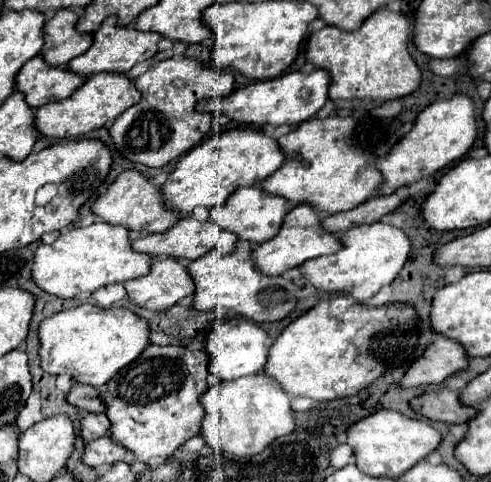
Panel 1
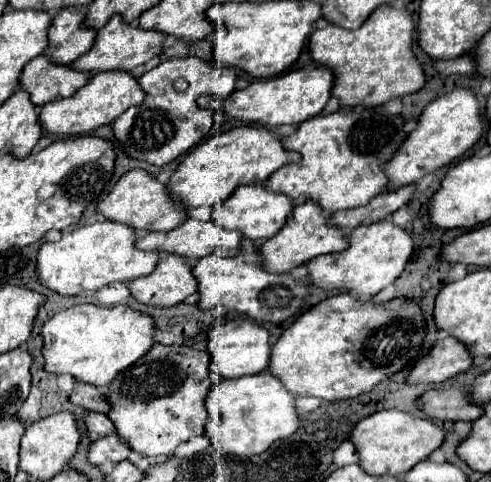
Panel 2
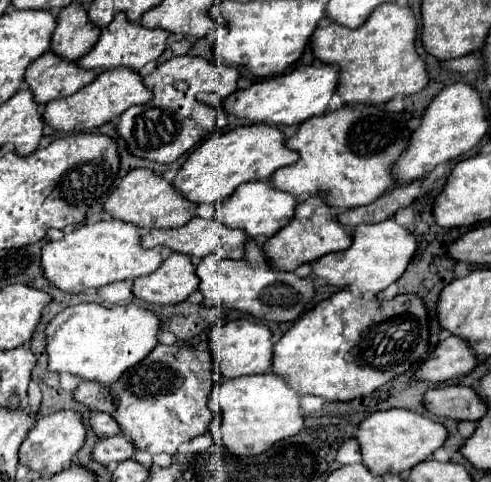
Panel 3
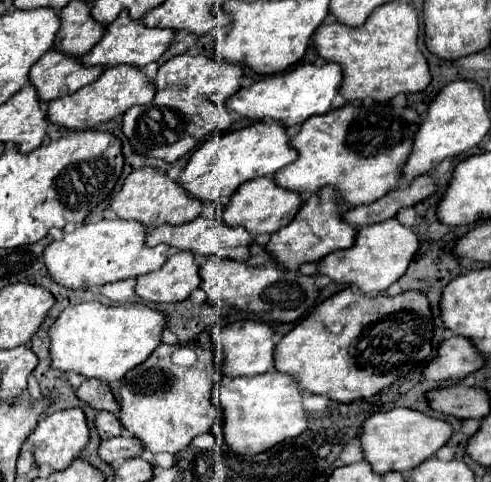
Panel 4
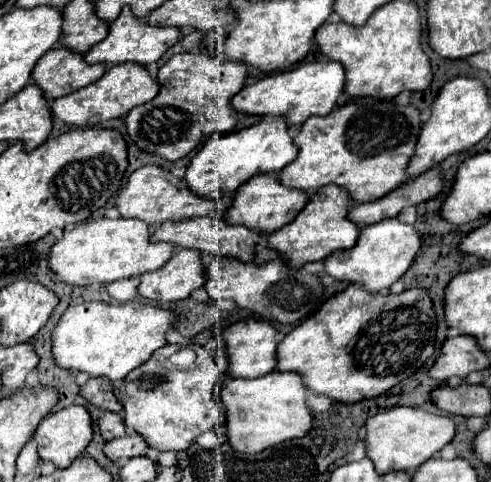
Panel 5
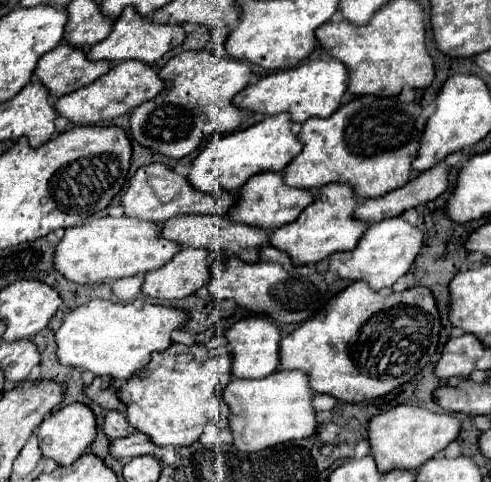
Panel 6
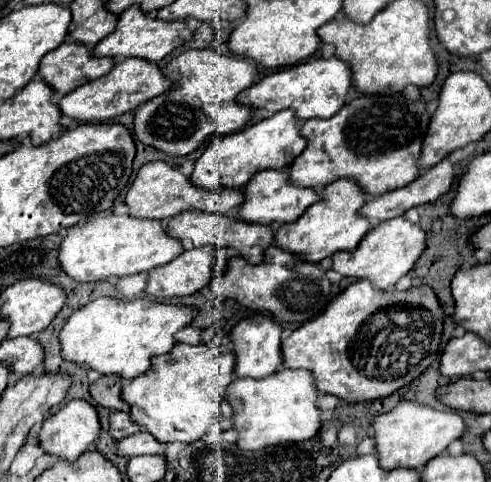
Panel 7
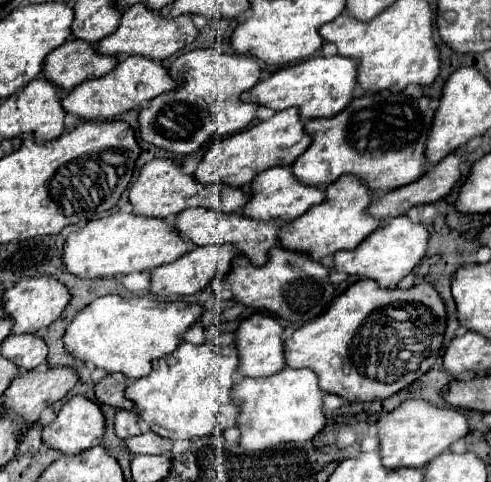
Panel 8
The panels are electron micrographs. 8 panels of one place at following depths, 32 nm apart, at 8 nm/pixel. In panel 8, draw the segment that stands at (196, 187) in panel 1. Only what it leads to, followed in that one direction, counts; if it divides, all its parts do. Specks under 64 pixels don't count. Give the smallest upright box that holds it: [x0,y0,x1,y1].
[194,108,312,186]

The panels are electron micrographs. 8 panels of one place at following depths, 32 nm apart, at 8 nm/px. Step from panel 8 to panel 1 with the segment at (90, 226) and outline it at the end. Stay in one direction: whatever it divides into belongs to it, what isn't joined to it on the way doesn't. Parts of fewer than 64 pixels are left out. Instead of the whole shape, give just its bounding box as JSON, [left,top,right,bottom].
[32,222,152,298]

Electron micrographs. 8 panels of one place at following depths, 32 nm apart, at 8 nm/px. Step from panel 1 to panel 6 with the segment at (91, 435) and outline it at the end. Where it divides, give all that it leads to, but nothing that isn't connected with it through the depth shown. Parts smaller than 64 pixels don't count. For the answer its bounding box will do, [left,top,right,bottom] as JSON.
[104,412,136,438]

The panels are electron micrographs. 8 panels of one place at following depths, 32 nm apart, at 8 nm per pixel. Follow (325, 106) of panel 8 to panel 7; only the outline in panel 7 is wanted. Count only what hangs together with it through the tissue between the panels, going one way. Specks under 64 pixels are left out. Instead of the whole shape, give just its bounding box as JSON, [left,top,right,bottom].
[238,56,352,122]

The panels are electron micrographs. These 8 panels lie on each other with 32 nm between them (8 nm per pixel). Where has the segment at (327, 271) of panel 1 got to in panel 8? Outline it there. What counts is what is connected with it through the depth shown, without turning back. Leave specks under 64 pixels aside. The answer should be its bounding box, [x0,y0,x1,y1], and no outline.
[334,216,430,288]

